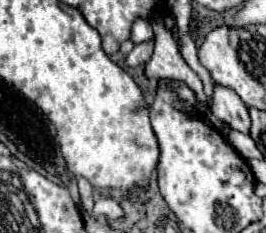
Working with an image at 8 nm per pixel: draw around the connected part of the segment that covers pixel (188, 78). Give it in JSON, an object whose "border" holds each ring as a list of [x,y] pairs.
{"border":[[[152,16],[150,20],[154,34],[156,34],[156,48],[154,54],[150,58],[150,62],[146,64],[146,76],[150,78],[170,78],[170,80],[178,80],[184,82],[190,90],[194,90],[196,100],[206,106],[206,92],[202,86],[200,76],[184,62],[178,42],[174,40],[172,32],[164,30],[162,16]]]}

